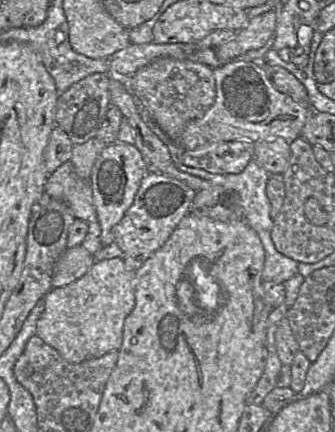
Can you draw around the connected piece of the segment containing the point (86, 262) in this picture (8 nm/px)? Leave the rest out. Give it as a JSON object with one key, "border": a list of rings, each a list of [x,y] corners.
{"border":[[[81,245],[68,247],[54,265],[52,286],[66,286],[85,275],[96,262],[94,255]]]}

